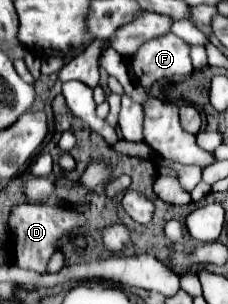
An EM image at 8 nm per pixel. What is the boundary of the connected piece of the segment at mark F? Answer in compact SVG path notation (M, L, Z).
M167 33L141 45L131 57L131 67L145 89L155 81L177 81L193 71L189 47L181 37Z

